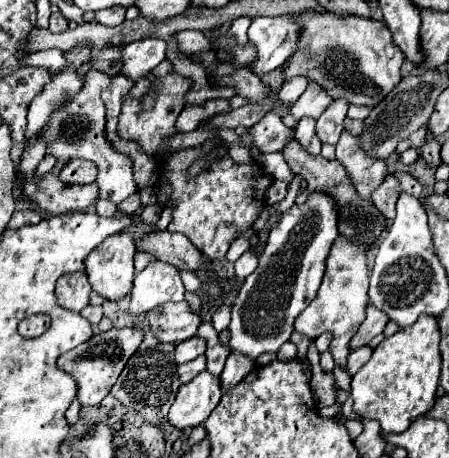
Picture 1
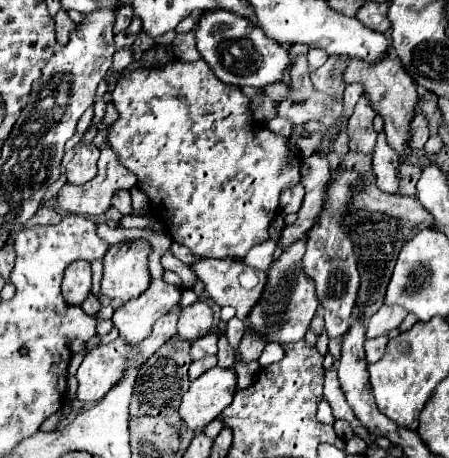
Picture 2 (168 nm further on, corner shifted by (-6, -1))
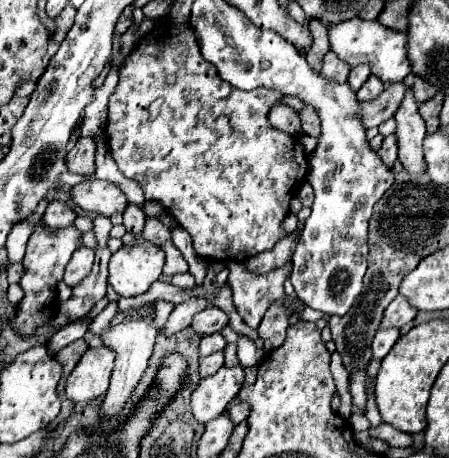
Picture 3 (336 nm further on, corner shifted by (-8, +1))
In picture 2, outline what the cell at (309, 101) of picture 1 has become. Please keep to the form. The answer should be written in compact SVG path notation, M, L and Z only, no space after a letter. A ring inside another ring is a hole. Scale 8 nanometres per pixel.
M330 56L324 66L312 72L312 84L314 88L320 88L326 94L334 94L334 98L342 98L342 92L346 88L344 84L344 60L338 56Z

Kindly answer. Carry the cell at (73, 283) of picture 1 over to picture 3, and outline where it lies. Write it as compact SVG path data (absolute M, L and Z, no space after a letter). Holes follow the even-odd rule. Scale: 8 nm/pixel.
M82 246L78 248L74 254L72 254L72 260L68 262L68 268L64 272L64 282L74 288L76 284L80 284L88 272L92 270L92 264L94 264L94 250Z

